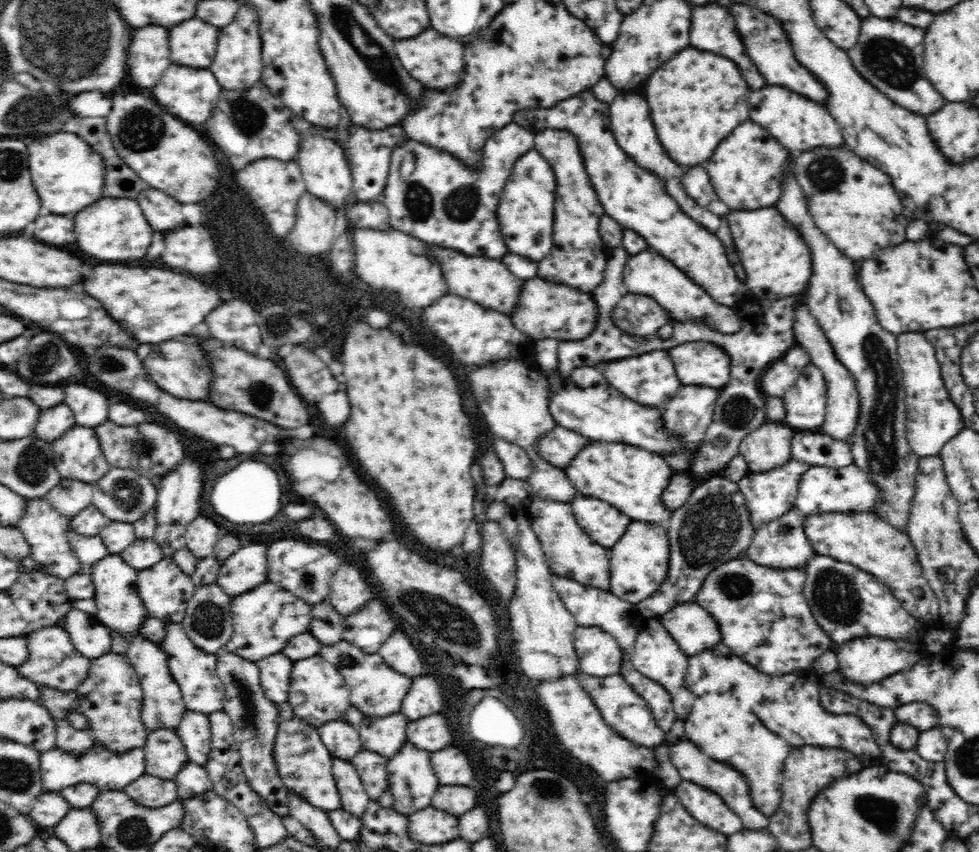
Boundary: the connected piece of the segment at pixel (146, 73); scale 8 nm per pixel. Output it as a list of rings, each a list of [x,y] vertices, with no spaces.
[[[148,26],[134,32],[128,46],[128,72],[138,86],[153,89],[170,64],[166,28]]]

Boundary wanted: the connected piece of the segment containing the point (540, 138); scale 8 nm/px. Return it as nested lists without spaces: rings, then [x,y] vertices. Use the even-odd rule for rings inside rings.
[[[544,130],[536,136],[535,148],[550,163],[558,184],[554,202],[554,252],[538,264],[538,278],[591,293],[602,282],[609,255],[604,252],[606,244],[598,234],[598,224],[605,211],[588,180],[578,141],[570,132]]]

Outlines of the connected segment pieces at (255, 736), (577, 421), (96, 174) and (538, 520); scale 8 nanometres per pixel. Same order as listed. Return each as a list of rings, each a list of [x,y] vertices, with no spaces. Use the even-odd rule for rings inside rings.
[[[224,650],[216,655],[217,675],[223,682],[223,690],[226,693],[223,712],[232,719],[233,739],[239,746],[239,761],[248,784],[260,796],[260,800],[266,803],[270,811],[275,815],[286,817],[289,815],[289,792],[283,785],[282,777],[278,775],[274,755],[272,755],[279,720],[277,704],[264,695],[260,686],[257,663]]]
[[[576,368],[570,376],[548,378],[548,410],[555,423],[592,441],[630,444],[656,453],[676,453],[683,444],[663,428],[662,408],[650,408],[630,400],[610,386],[596,368]]]
[[[54,134],[42,138],[42,142],[32,142],[28,146],[30,150],[30,172],[32,172],[32,182],[34,188],[40,196],[42,202],[42,214],[68,214],[68,212],[80,212],[82,208],[90,206],[92,202],[102,198],[102,188],[104,188],[104,162],[102,156],[94,154],[92,148],[76,134]]]
[[[530,492],[518,506],[526,509],[526,518],[541,542],[551,574],[608,591],[610,588],[609,549],[596,544],[584,532],[575,519],[571,501],[542,498]]]

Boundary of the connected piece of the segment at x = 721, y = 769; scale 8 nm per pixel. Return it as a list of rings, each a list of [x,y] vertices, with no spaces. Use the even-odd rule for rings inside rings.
[[[682,738],[682,740],[678,741],[676,746],[669,748],[669,753],[672,764],[678,768],[678,772],[683,780],[697,784],[699,787],[704,787],[705,789],[708,789],[714,794],[720,796],[722,801],[726,803],[726,806],[731,811],[734,810],[734,814],[738,814],[738,816],[742,818],[742,822],[744,822],[744,826],[746,826],[746,828],[750,828],[750,830],[754,831],[768,828],[768,822],[770,822],[770,820],[768,820],[762,812],[758,812],[757,808],[752,806],[748,784],[746,784],[744,777],[738,774],[736,770],[728,768],[728,766],[726,766],[726,764],[722,764],[722,762],[714,762],[712,758],[704,756],[704,752],[702,752],[702,750],[698,750],[696,745],[692,744],[692,742],[688,742],[686,738]]]

